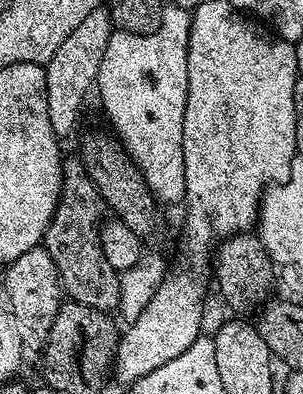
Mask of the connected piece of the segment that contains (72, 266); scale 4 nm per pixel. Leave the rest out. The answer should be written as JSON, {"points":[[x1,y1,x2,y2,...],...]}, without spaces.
{"points":[[79,159,65,160,58,207,50,219,50,227,46,227,42,247,50,259,54,259,63,292,71,300,86,307,116,311,120,307,120,273,110,267,110,263,106,263,106,255,102,255,100,226,105,220,104,200,84,169,84,162]]}

